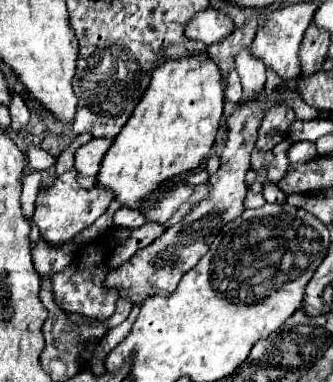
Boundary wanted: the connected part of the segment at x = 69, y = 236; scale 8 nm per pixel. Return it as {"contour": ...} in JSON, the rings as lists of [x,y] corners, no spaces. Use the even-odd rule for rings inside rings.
{"contour":[[[66,171],[60,175],[52,187],[40,189],[36,197],[36,209],[32,215],[32,221],[40,229],[40,237],[50,243],[52,247],[62,247],[70,243],[82,229],[90,227],[94,221],[99,218],[109,207],[110,202],[114,200],[114,193],[110,189],[95,186],[91,189],[82,189],[76,183],[76,171]],[[84,217],[84,221],[82,221]]]}

